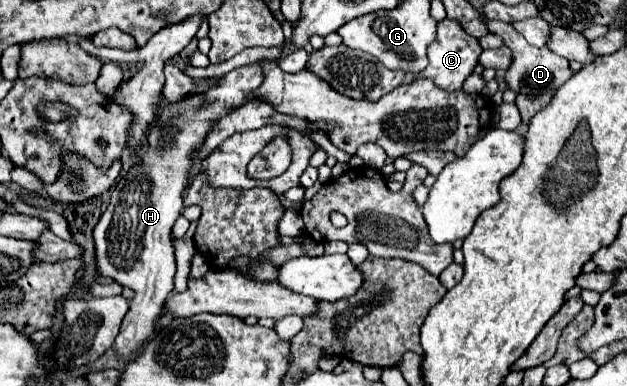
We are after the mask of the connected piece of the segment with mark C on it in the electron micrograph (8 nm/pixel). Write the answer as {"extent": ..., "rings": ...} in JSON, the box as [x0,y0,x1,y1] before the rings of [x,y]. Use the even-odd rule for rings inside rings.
{"extent":[421,18,483,90],"rings":[[[445,18],[437,24],[437,42],[431,44],[431,48],[427,52],[429,66],[421,74],[421,78],[431,78],[431,80],[435,80],[435,84],[439,84],[447,90],[459,90],[463,86],[463,82],[471,76],[473,68],[477,66],[481,52],[483,52],[483,48],[479,46],[477,38],[467,34],[467,30],[457,20]]]}

